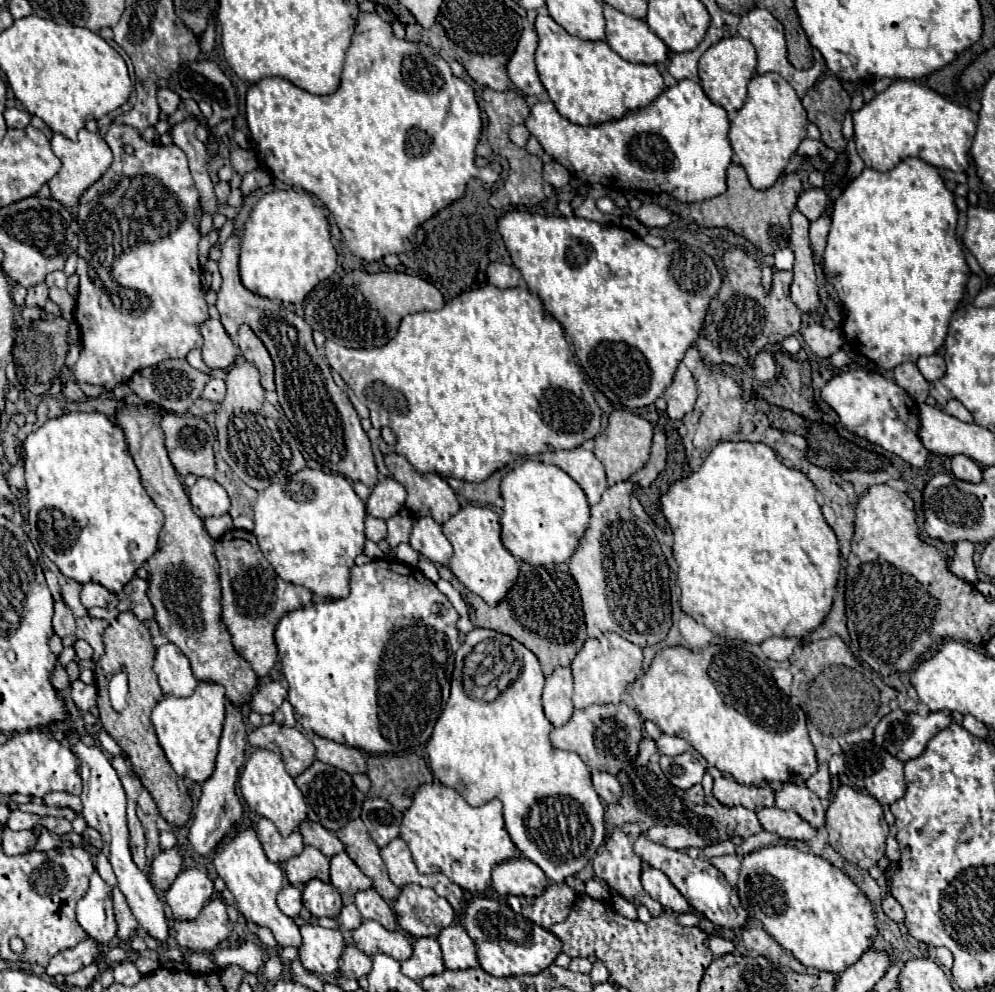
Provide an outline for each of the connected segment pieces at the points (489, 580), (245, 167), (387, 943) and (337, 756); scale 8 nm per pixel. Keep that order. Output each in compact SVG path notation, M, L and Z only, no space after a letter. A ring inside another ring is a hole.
M468 505L452 515L444 525L442 531L454 547L454 557L450 561L452 573L476 595L480 595L490 607L496 607L500 599L514 587L520 563L518 559L502 545L500 539L500 517L490 507Z
M236 147L230 153L230 165L232 165L232 171L234 171L232 181L230 181L230 187L240 187L242 177L248 171L254 171L256 169L256 157L250 151L246 151L242 147Z
M364 919L362 925L352 931L356 947L366 955L376 955L376 951L394 957L396 961L406 961L412 955L412 941L402 931L386 931L380 923Z
M318 735L312 741L314 741L314 747L316 747L316 757L322 763L328 763L336 769L348 771L350 775L366 773L366 759L358 749L340 745L336 741L330 741L330 739L324 739L324 737L318 737Z

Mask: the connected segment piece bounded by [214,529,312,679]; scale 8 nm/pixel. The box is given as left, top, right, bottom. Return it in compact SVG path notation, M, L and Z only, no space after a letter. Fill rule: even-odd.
M230 529L216 541L216 559L220 563L220 587L222 587L222 621L232 635L232 645L240 657L244 657L254 673L264 679L270 675L276 665L276 643L274 629L278 621L298 607L312 605L312 591L300 587L300 603L298 603L298 587L282 581L274 567L264 559L256 535L242 529Z

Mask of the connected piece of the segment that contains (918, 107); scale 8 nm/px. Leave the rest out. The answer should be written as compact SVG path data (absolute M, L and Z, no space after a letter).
M898 79L884 93L854 113L856 151L866 167L890 171L906 157L920 157L938 169L954 173L970 167L970 145L976 133L978 113L944 99L928 85Z

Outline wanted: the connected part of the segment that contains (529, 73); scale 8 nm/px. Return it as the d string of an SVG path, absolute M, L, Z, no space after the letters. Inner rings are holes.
M524 29L512 59L508 61L508 75L510 75L510 81L514 83L514 87L518 91L522 91L524 95L542 97L546 93L546 89L540 83L536 63L534 63L536 45L538 45L536 31L534 29Z

